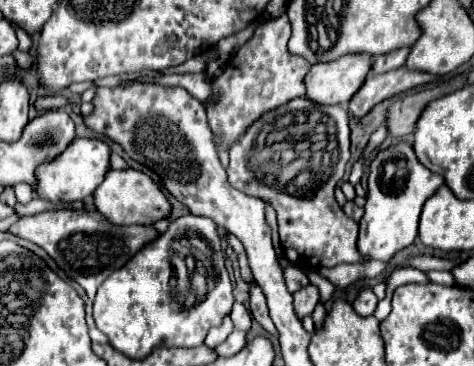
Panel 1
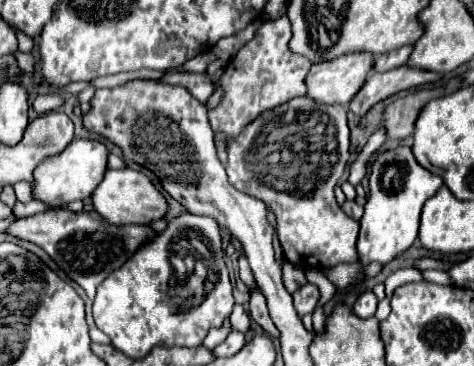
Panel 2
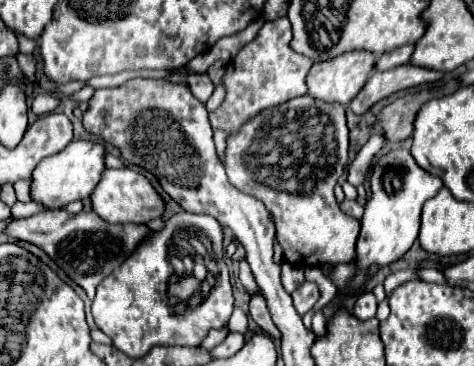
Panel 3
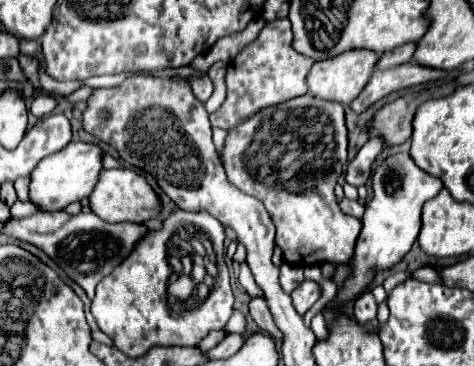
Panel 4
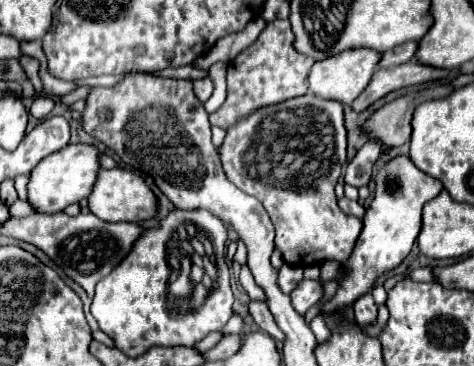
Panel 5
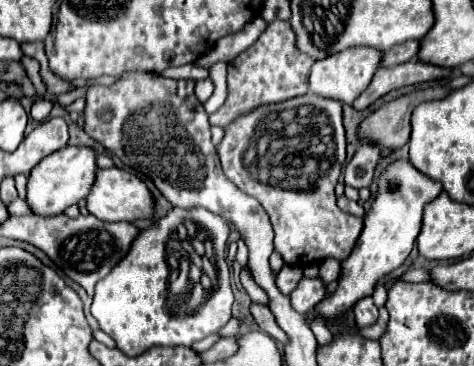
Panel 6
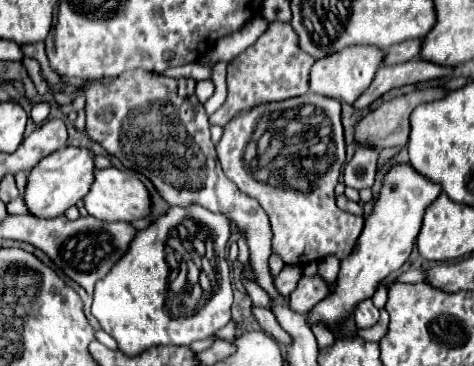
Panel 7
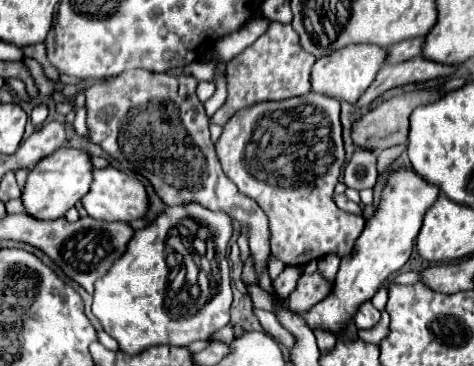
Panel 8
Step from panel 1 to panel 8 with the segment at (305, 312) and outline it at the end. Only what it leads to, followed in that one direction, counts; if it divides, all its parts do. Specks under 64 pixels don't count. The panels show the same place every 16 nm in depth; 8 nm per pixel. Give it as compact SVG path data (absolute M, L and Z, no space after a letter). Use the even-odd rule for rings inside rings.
M318 272L312 276L302 274L296 290L288 296L288 304L298 314L308 312L308 308L312 308L314 304L318 304L320 300L324 300L328 296L330 288L332 288L332 284L328 280L324 280Z

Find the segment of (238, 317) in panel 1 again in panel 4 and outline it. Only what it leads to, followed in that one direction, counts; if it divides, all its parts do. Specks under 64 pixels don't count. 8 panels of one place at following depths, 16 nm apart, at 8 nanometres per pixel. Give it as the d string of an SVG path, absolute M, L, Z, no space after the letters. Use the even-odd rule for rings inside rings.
M234 310L232 318L226 324L226 332L240 332L240 334L246 332L246 316L240 310Z

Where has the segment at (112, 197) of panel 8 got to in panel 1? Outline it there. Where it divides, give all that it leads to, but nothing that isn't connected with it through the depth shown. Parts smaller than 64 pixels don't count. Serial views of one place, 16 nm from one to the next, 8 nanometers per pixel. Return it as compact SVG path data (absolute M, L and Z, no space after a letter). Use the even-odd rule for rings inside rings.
M110 170L108 176L104 178L104 184L100 184L100 188L96 188L94 192L94 202L98 206L98 210L108 216L108 220L112 220L112 224L120 224L120 226L132 226L132 224L154 224L162 218L168 218L172 212L172 204L168 202L166 194L160 190L160 186L148 178L144 172L140 170Z

